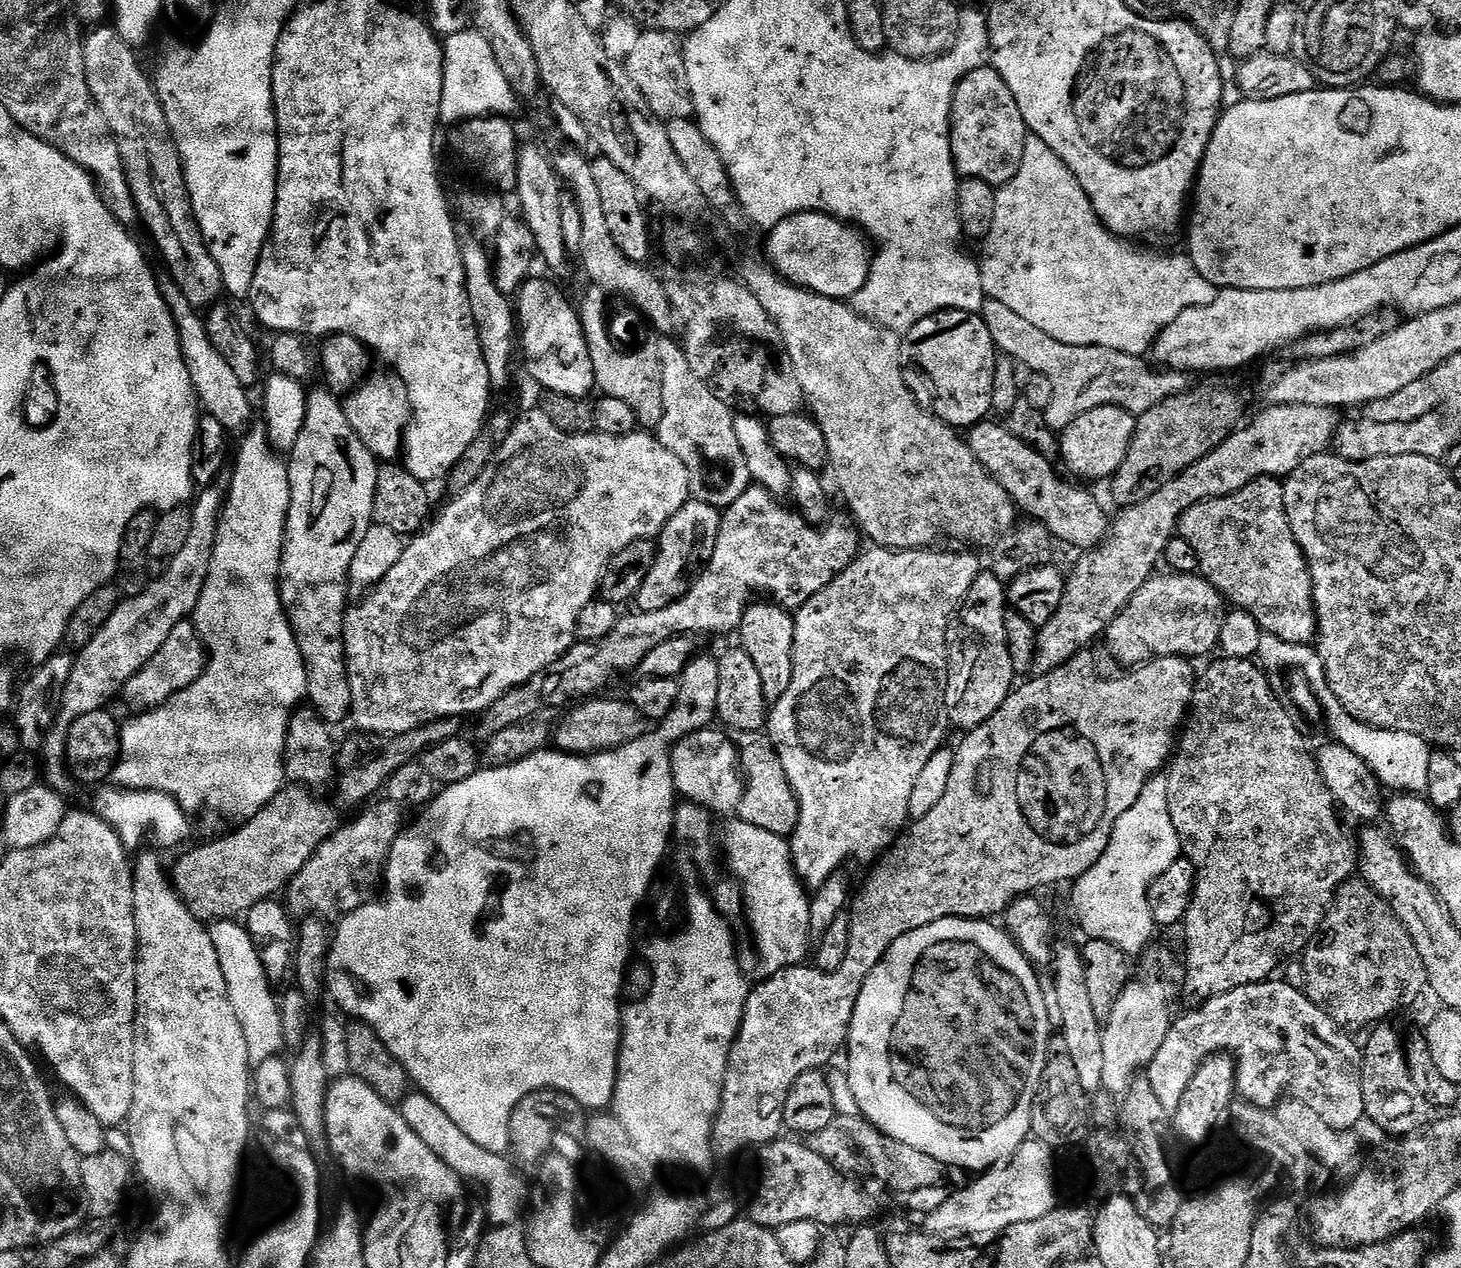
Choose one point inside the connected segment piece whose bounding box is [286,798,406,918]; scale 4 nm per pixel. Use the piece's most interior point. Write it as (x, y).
(342, 873)

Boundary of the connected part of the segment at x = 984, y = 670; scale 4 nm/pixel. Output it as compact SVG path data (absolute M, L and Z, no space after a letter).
M990 570L981 571L978 578L974 578L974 586L970 586L970 590L966 594L966 598L960 604L958 609L958 624L964 627L964 641L961 644L953 643L948 649L948 685L946 686L946 714L948 715L948 723L953 729L964 728L963 730L971 730L982 726L982 722L986 722L997 710L1002 706L1002 702L1006 702L1006 698L1012 692L1014 681L1018 674L1014 670L1014 662L1010 662L1010 650L1006 646L1006 614L1010 610L1008 602L1008 594L1006 591L1005 581L1000 580Z

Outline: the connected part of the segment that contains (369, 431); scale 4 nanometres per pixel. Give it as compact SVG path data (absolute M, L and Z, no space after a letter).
M373 375L349 400L343 401L346 422L362 438L366 450L376 456L377 461L392 462L401 455L404 447L404 432L412 419L412 407L408 397L408 385L399 376Z

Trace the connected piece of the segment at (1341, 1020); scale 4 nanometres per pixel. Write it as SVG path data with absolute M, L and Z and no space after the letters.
M1360 878L1348 880L1342 887L1337 888L1336 897L1332 899L1328 913L1324 915L1324 921L1314 934L1314 938L1304 947L1302 959L1304 959L1304 984L1302 983L1304 995L1310 998L1310 1002L1314 1002L1314 1006L1321 1008L1339 1028L1345 1030L1352 1030L1351 1028L1364 1028L1363 1030L1368 1030L1373 1026L1379 1025L1381 1022L1387 1021L1389 1018L1392 1018L1388 1016L1402 1011L1403 1008L1410 1007L1428 988L1426 966L1422 966L1422 958L1418 958L1418 946L1414 946L1414 938L1410 938L1406 926L1402 926L1402 922L1394 914L1392 907L1369 884L1365 884L1363 879Z

